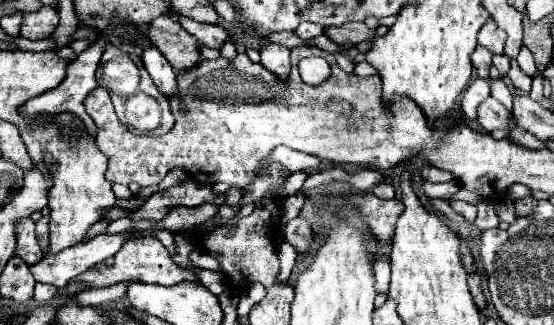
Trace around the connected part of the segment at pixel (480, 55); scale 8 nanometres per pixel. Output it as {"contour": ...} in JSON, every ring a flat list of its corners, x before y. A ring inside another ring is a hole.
{"contour":[[477,45,477,49,473,51,473,55,471,55,471,61,473,61,473,65,475,65,475,69,477,69,477,75,481,77,481,79,485,79,485,81,489,81,489,65,491,65,491,51,487,51,485,47,481,47,481,45]]}

